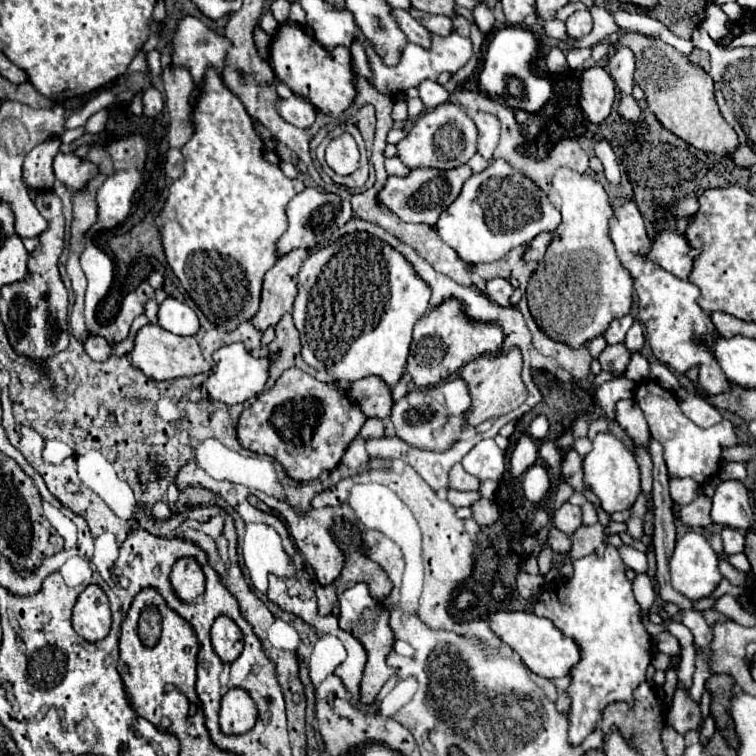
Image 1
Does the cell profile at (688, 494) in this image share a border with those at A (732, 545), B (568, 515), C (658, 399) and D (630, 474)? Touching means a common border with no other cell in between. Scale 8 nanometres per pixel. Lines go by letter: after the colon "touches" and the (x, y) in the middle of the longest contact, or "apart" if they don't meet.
A: apart
B: apart
C: touches (686, 477)
D: apart

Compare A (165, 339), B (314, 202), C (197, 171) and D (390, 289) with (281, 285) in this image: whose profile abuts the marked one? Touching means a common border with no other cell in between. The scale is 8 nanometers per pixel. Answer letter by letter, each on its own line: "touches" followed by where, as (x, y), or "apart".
A: apart
B: touches (294, 249)
C: touches (262, 286)
D: touches (298, 281)

